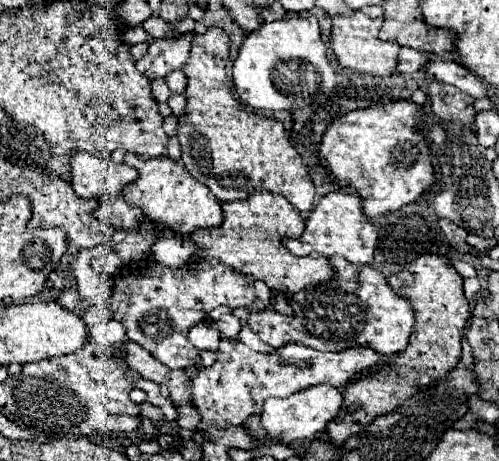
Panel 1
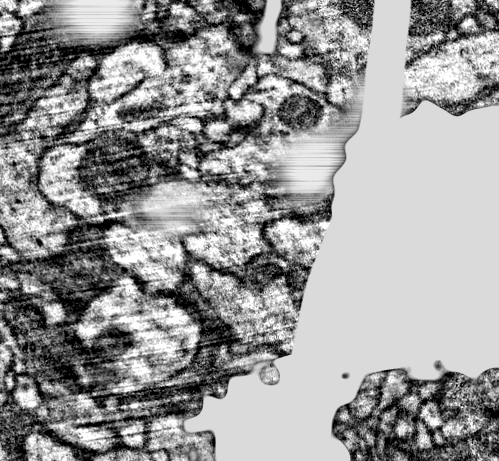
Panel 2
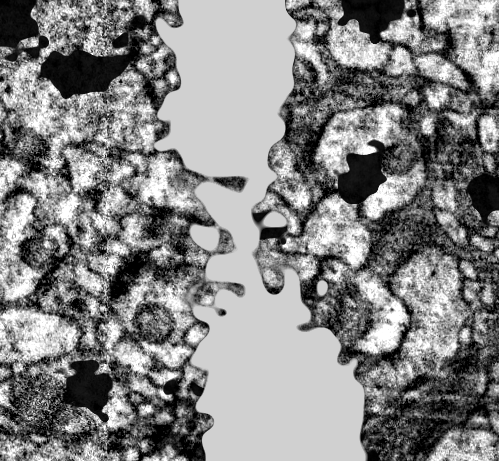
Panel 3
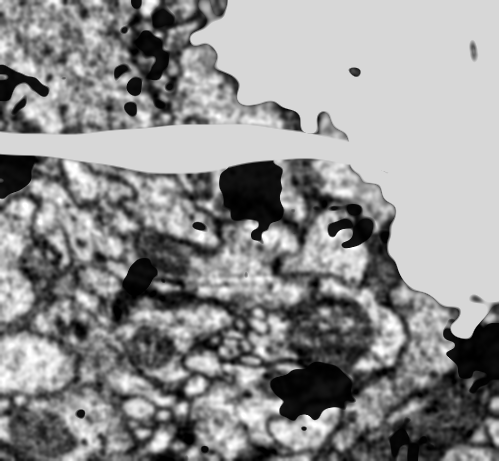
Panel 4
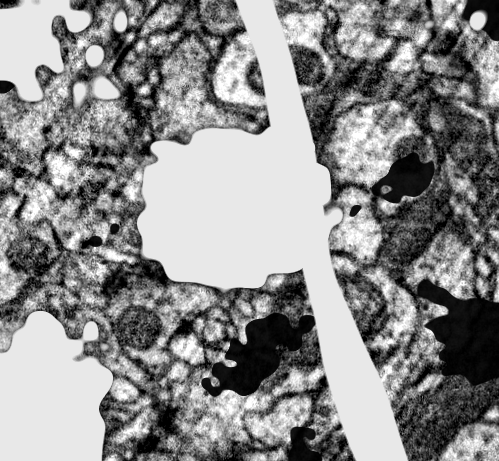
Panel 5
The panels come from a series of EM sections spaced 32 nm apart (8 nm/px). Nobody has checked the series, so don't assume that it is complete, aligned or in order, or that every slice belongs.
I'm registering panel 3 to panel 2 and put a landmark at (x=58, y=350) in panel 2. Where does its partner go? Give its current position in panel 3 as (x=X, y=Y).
(x=449, y=163)

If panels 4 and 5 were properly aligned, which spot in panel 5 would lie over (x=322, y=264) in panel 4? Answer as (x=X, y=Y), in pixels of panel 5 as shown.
(x=337, y=241)

